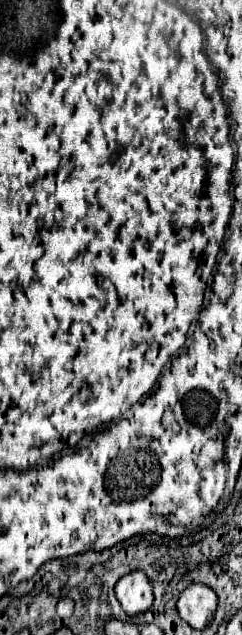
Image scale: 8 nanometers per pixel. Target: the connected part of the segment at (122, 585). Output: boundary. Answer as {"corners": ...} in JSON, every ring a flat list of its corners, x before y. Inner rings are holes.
{"corners":[[134,570,134,572,126,574,124,578,120,578,116,584,116,598,120,600,122,608,130,616,148,610,154,602,152,584,150,584,148,576,140,570]]}

